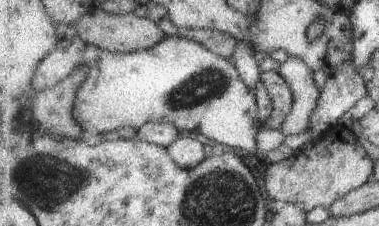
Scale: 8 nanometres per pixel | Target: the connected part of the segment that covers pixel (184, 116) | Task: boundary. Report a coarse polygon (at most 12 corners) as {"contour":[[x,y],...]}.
{"contour":[[73,26],[32,90],[78,67],[75,119],[152,121],[257,151],[253,91],[189,38],[119,53]]}

